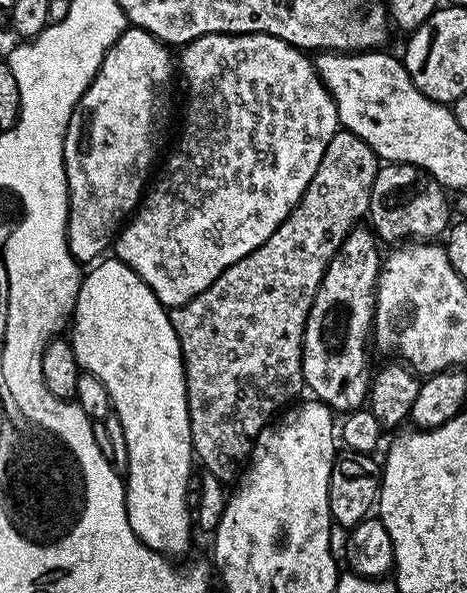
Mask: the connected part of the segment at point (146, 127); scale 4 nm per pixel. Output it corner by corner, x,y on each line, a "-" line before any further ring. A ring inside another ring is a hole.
127,27
108,50
96,78
74,107
64,134
66,197
70,203
70,213
66,215
66,237
71,254
79,262
97,261
103,255
101,252
113,245
124,222
134,215
147,191
150,167
158,152
154,145
154,107
158,104
158,84
169,78
170,68
172,72
170,52
167,45
144,29

